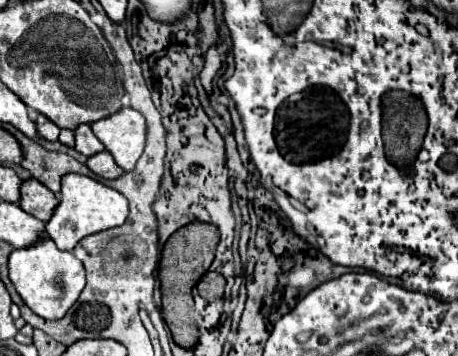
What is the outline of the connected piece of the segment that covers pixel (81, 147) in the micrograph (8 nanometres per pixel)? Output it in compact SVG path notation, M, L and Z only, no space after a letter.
M81 124L75 130L75 150L83 156L95 156L97 152L103 152L105 146L101 142L97 142L97 136L93 134L93 130L87 124Z

